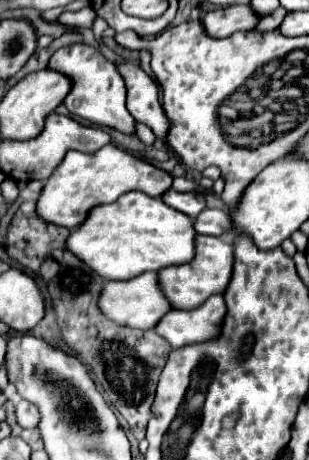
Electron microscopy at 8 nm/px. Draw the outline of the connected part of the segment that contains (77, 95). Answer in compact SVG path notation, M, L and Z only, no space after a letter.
M72 44L68 48L60 48L52 58L48 68L60 70L72 78L72 90L64 100L64 106L70 110L70 114L80 116L92 124L114 128L122 134L134 136L136 134L136 120L126 110L126 86L124 78L118 72L118 68L108 62L100 50L86 46L86 44Z

